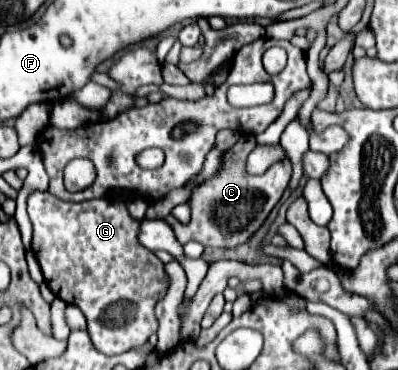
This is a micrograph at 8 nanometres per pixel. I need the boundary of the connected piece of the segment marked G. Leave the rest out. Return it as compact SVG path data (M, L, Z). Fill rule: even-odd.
M35 190L27 198L27 212L33 224L33 254L43 270L51 292L67 304L75 304L87 318L87 330L93 346L107 354L123 354L131 348L143 346L151 334L157 332L155 304L165 296L167 274L163 262L137 242L137 220L133 220L123 202L107 198L89 202L57 200L49 190Z

